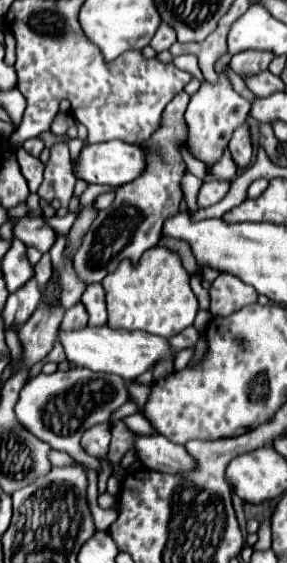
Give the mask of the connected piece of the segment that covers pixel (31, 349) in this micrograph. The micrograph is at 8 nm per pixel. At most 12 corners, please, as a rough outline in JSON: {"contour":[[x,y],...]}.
{"contour":[[42,302],[20,328],[26,366],[48,356],[66,308]]}

